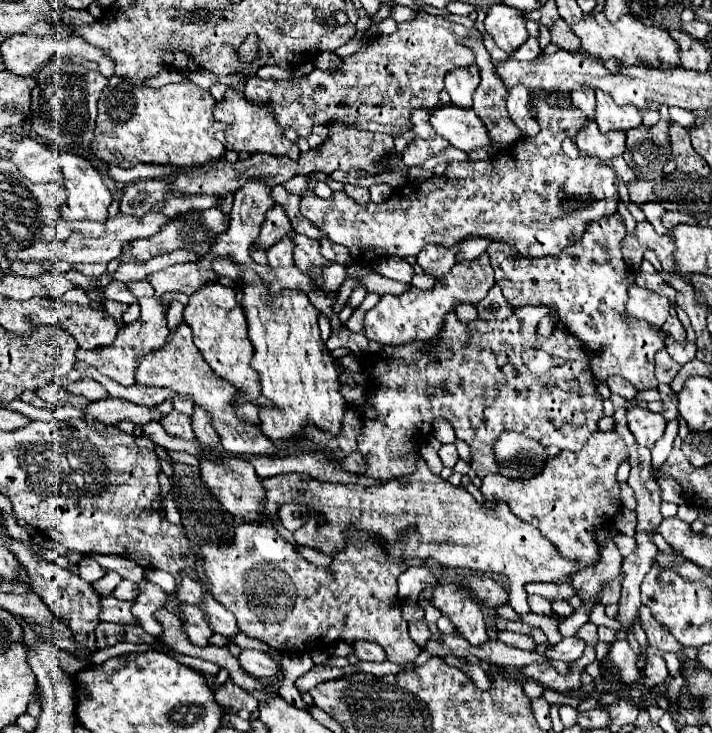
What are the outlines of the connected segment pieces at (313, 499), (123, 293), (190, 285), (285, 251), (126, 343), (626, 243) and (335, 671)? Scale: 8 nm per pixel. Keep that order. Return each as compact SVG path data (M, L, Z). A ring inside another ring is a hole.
M424 461L418 463L418 471L414 471L412 475L400 477L400 479L390 479L384 485L378 487L362 487L362 485L334 485L334 483L322 483L316 479L310 479L306 475L300 473L286 473L286 475L276 475L276 477L268 477L262 479L262 485L266 487L266 511L268 515L274 519L276 517L276 507L284 505L284 503L302 503L306 507L314 509L314 515L310 517L310 521L300 527L298 531L294 531L294 539L300 545L308 545L314 547L318 551L324 551L326 555L334 553L340 549L340 545L344 545L346 541L346 527L352 525L360 531L370 531L372 535L380 537L388 551L392 555L406 555L406 557L432 557L436 559L440 565L446 567L468 567L474 571L492 571L496 575L502 575L508 581L508 589L510 589L509 604L520 614L530 612L527 601L527 593L524 590L524 583L530 581L568 581L572 577L572 573L576 569L572 569L572 565L568 565L568 561L560 561L560 553L556 553L556 549L552 549L552 545L548 545L546 537L542 537L538 533L536 527L520 521L506 503L478 503L466 489L462 487L454 487L448 481L444 481L442 477L434 475ZM316 511L324 513L324 517L328 519L328 525L324 525L322 529L316 529Z
M118 281L104 287L104 297L114 299L114 301L122 301L122 303L134 303L136 301L136 297L126 289L126 285L118 283Z
M182 263L148 275L148 281L156 291L156 297L162 297L168 291L190 295L196 289L202 289L204 283L218 281L218 275L212 269L200 269L196 263Z
M290 231L284 239L280 239L276 245L272 245L268 249L268 265L270 267L288 267L294 263L292 261L292 251L294 251L292 235L294 235L294 231Z
M142 297L140 301L140 307L142 307L142 313L146 313L146 321L140 319L138 323L132 323L132 325L124 325L118 335L116 335L116 341L108 347L100 347L100 349L94 349L94 351L86 351L84 355L86 357L92 357L92 365L96 369L100 369L102 375L108 375L110 379L118 381L120 385L134 385L136 383L136 369L138 369L138 361L148 355L148 353L154 353L158 349L162 349L164 345L164 339L168 337L168 327L166 327L166 315L164 315L164 303L156 297Z
M640 221L636 225L634 233L628 233L622 241L622 253L624 253L624 261L630 269L638 271L638 265L642 263L642 253L652 249L660 263L662 269L672 269L674 261L672 261L672 239L668 235L658 235L652 225L648 221Z
M314 665L308 673L304 673L298 681L296 681L296 687L298 691L310 691L312 687L324 683L324 681L332 681L332 679L338 679L338 677L344 677L344 675L352 675L352 673L358 673L356 667L348 665L344 669L340 667L330 667L330 665Z

